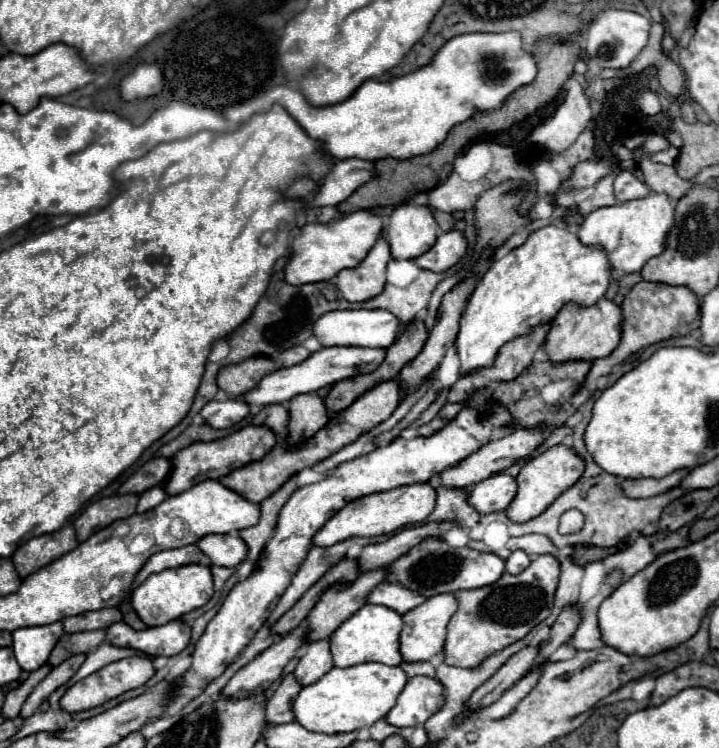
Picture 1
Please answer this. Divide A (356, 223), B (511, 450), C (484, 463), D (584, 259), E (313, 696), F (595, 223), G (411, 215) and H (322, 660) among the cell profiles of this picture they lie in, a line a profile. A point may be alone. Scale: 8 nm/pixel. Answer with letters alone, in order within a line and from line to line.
A
B C
D
E
F
G
H

